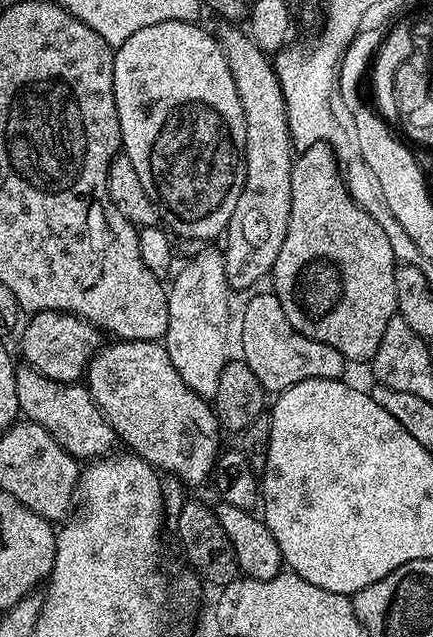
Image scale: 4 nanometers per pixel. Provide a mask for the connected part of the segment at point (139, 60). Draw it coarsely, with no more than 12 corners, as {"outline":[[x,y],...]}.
{"outline":[[219,40],[114,52],[121,150],[175,236],[214,241],[246,176]]}

